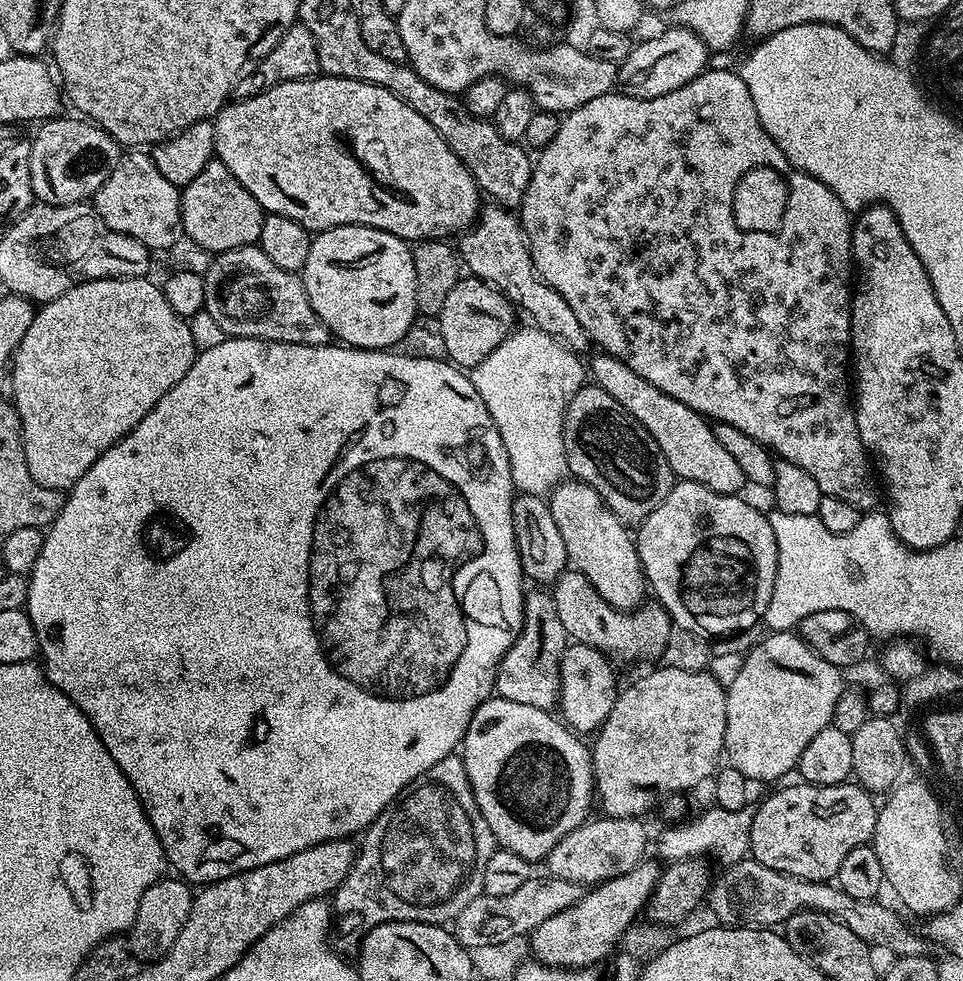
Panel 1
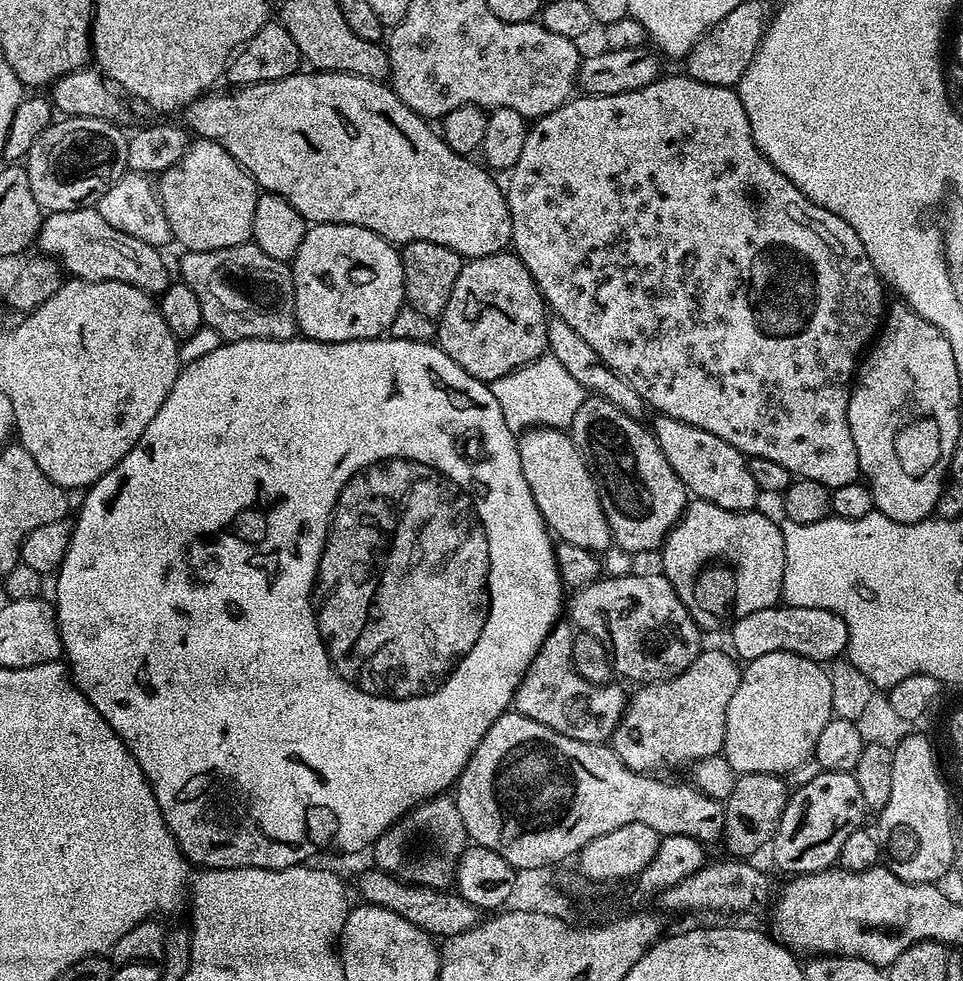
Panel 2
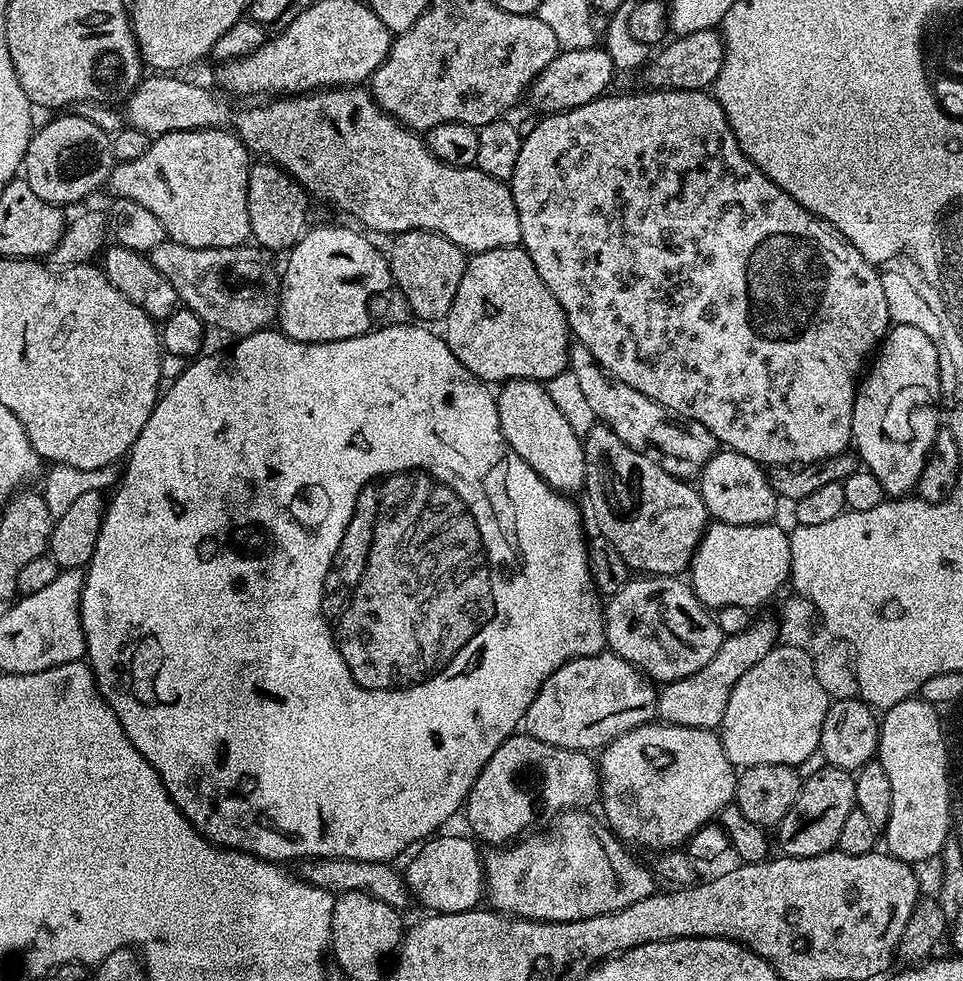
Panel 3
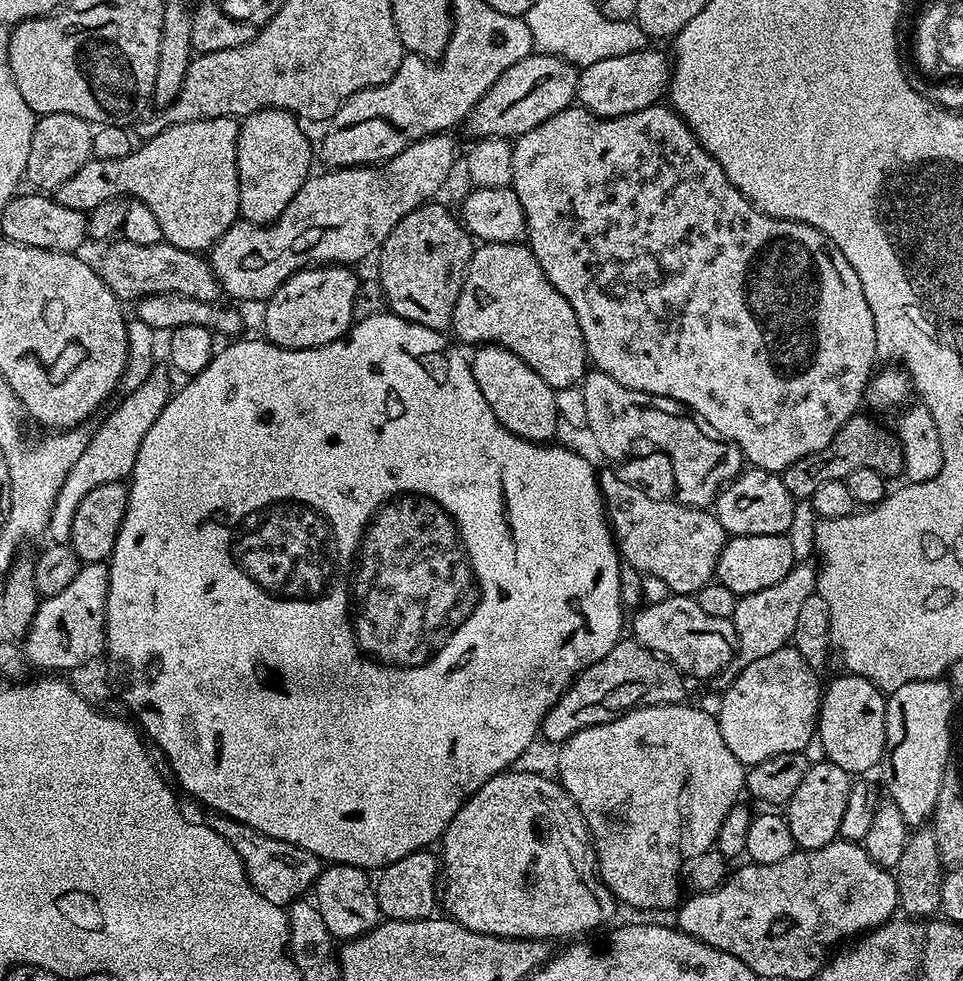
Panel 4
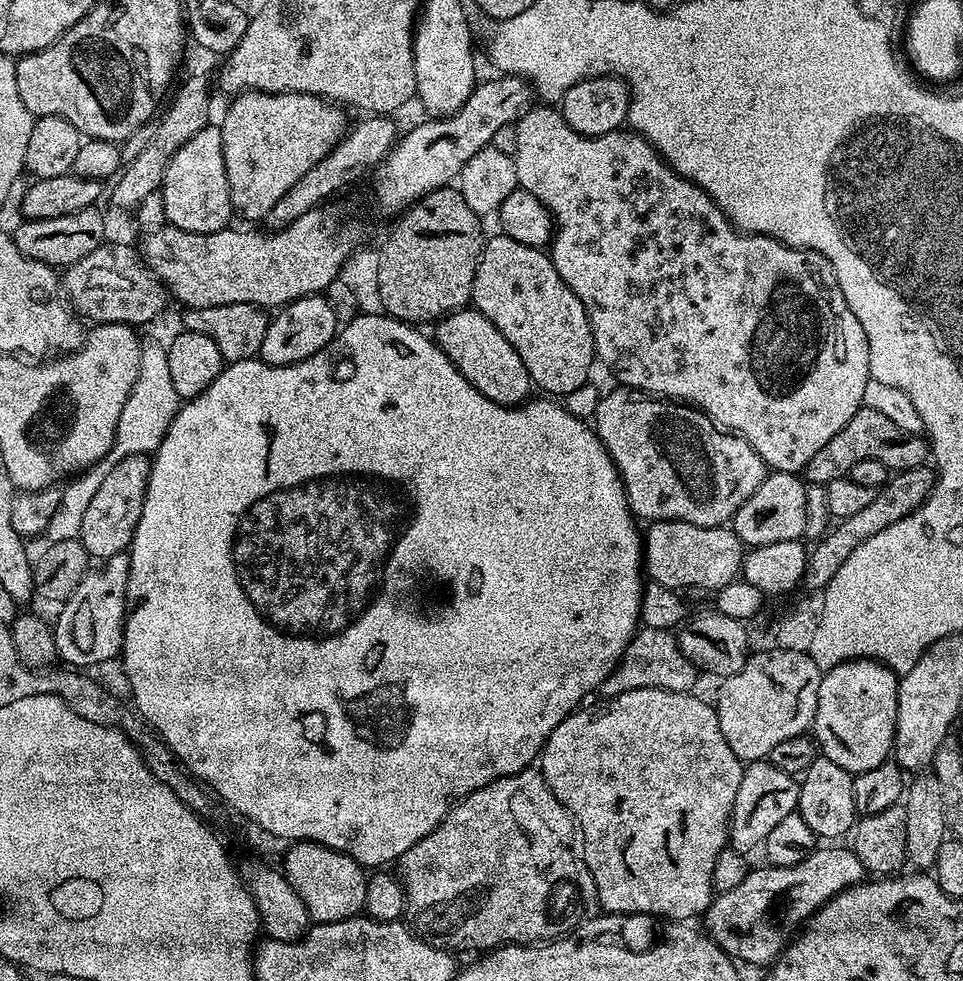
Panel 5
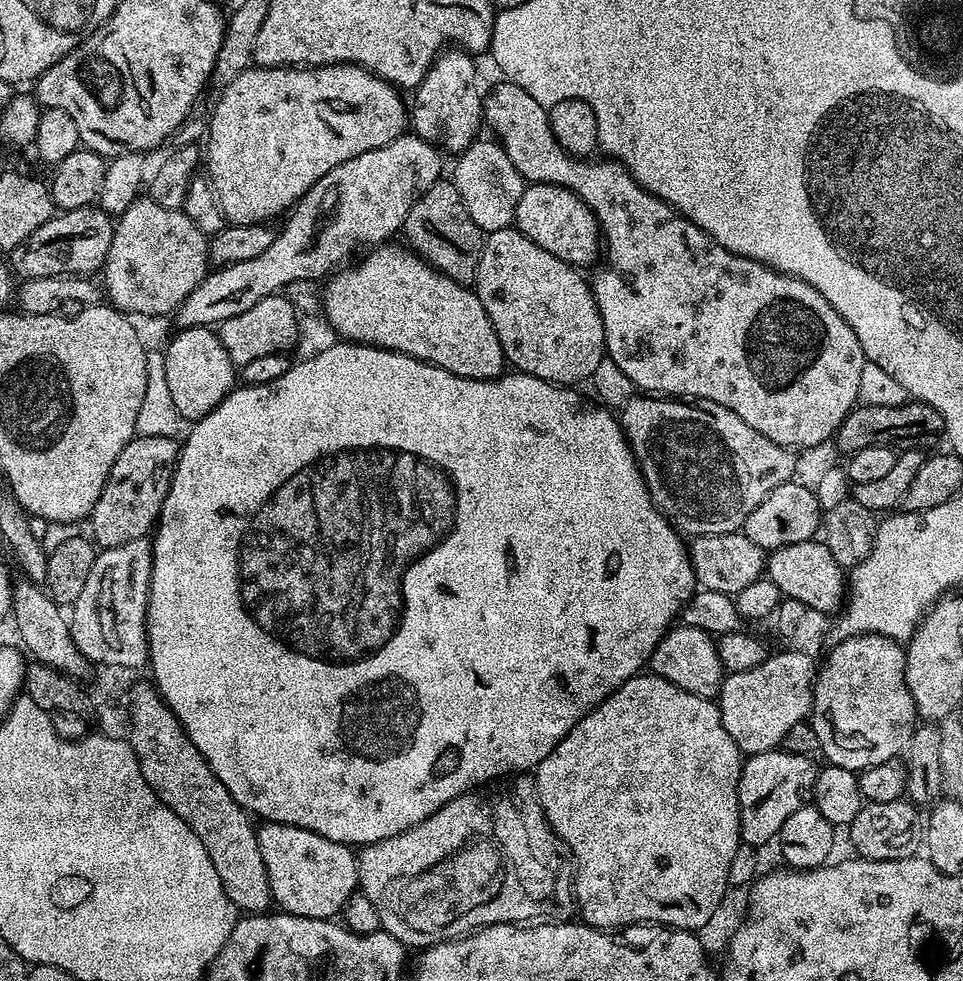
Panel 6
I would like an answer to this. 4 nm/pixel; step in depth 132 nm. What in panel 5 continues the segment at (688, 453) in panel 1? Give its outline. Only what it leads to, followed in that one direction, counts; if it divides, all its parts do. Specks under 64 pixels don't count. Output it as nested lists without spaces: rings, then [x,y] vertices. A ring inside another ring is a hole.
[[[769,471],[764,481],[742,502],[730,521],[730,527],[746,546],[757,548],[770,542],[800,540],[805,535],[807,522],[807,487],[794,472]]]

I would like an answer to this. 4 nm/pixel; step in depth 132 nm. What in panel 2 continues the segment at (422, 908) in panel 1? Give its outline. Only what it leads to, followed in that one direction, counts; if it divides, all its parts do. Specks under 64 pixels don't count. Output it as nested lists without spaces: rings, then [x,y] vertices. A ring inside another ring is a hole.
[[[441,794],[417,804],[377,838],[375,867],[409,884],[447,889],[456,875],[456,863],[469,844],[468,831],[462,826],[462,814],[458,814],[455,799]]]

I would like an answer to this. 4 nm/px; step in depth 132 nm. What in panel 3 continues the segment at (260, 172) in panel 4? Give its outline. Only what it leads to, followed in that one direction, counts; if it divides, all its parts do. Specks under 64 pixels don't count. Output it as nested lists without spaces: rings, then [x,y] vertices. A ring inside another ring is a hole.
[[[271,162],[256,163],[253,163],[248,169],[248,193],[246,194],[248,221],[252,231],[251,239],[265,253],[281,252],[284,254],[300,241],[300,237],[309,227],[308,203],[310,203],[310,197],[302,185],[278,165]]]

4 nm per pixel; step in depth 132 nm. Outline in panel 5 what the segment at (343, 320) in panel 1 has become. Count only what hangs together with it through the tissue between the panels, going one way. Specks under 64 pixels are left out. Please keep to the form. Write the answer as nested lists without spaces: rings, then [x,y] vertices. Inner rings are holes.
[[[327,295],[303,296],[283,305],[269,319],[266,338],[262,338],[259,359],[270,366],[290,366],[325,351],[336,337],[338,325],[336,315],[330,306]]]

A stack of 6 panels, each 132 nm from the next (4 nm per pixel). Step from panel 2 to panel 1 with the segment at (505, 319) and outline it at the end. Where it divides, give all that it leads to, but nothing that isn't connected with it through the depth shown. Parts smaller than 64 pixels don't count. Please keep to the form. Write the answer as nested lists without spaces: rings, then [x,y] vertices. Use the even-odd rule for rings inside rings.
[[[461,278],[454,290],[450,290],[446,306],[442,306],[438,317],[448,351],[447,359],[464,370],[475,368],[513,331],[517,323],[515,315],[512,301],[492,285],[484,280]]]

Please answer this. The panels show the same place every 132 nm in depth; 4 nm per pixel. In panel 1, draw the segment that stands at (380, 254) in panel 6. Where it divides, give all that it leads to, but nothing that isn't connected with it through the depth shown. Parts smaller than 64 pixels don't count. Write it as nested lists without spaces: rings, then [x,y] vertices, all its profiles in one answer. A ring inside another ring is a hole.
[[[575,478],[565,479],[557,484],[547,497],[546,503],[550,514],[554,514],[554,523],[558,526],[558,531],[562,534],[569,565],[585,576],[590,586],[598,590],[598,594],[611,608],[639,608],[646,596],[644,568],[640,565],[636,553],[633,533],[624,521],[612,513],[589,484],[583,484]]]

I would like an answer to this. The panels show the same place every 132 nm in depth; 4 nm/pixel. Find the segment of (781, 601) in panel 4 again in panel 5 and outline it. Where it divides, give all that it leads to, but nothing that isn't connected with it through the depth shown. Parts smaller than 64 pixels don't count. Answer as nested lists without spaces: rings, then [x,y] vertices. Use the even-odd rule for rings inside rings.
[[[928,466],[911,468],[905,472],[889,475],[888,481],[876,489],[876,497],[859,514],[853,514],[851,518],[839,521],[835,525],[836,529],[833,527],[828,530],[811,545],[813,548],[810,548],[808,552],[808,561],[802,581],[803,587],[805,589],[808,587],[807,591],[812,594],[827,588],[830,578],[834,578],[834,574],[838,574],[842,562],[846,562],[846,558],[850,558],[850,554],[854,550],[858,550],[858,546],[862,546],[862,542],[874,538],[874,534],[886,530],[886,526],[894,526],[894,522],[906,518],[914,510],[918,510],[918,506],[924,504],[925,498],[932,493],[932,487],[936,485],[936,477],[937,473]]]

